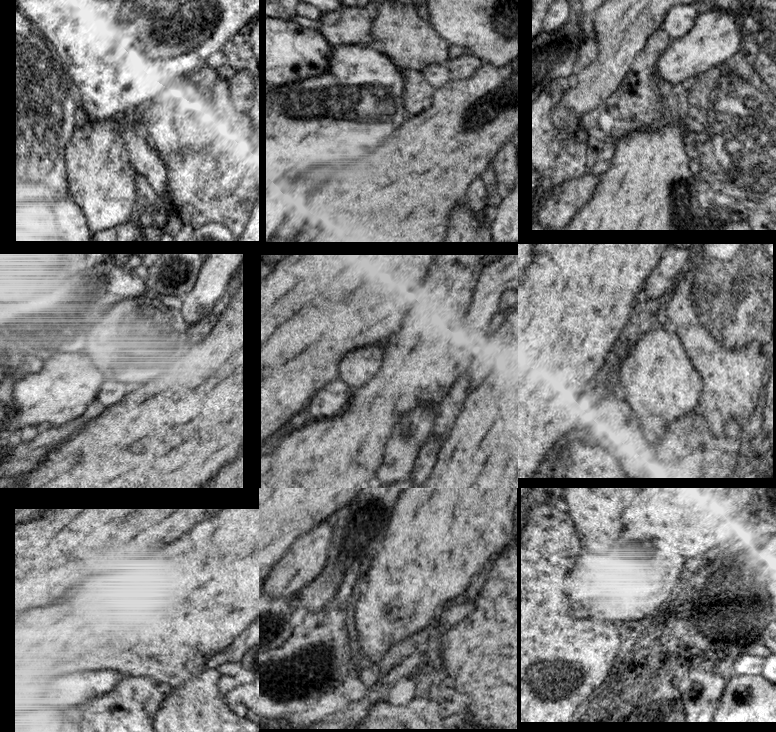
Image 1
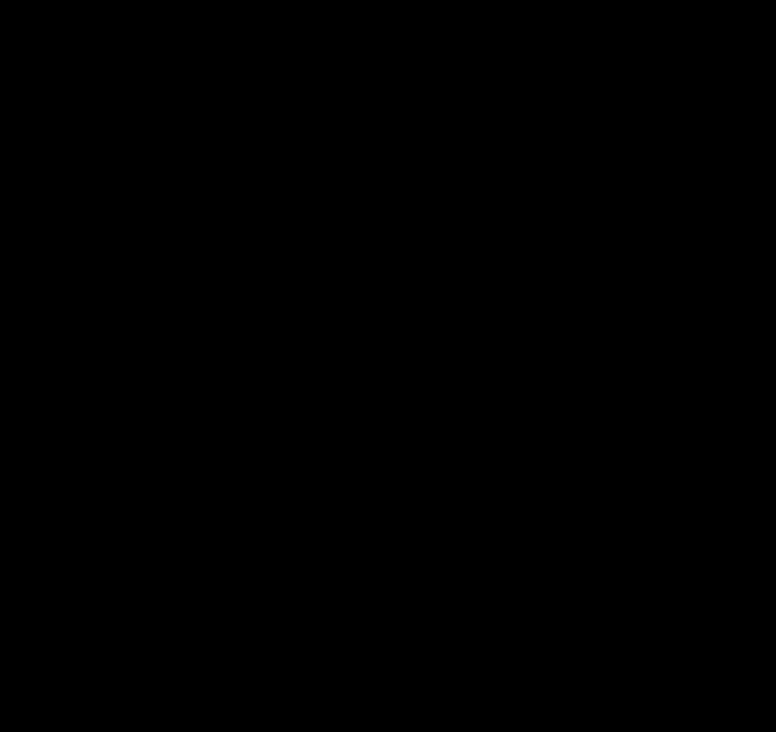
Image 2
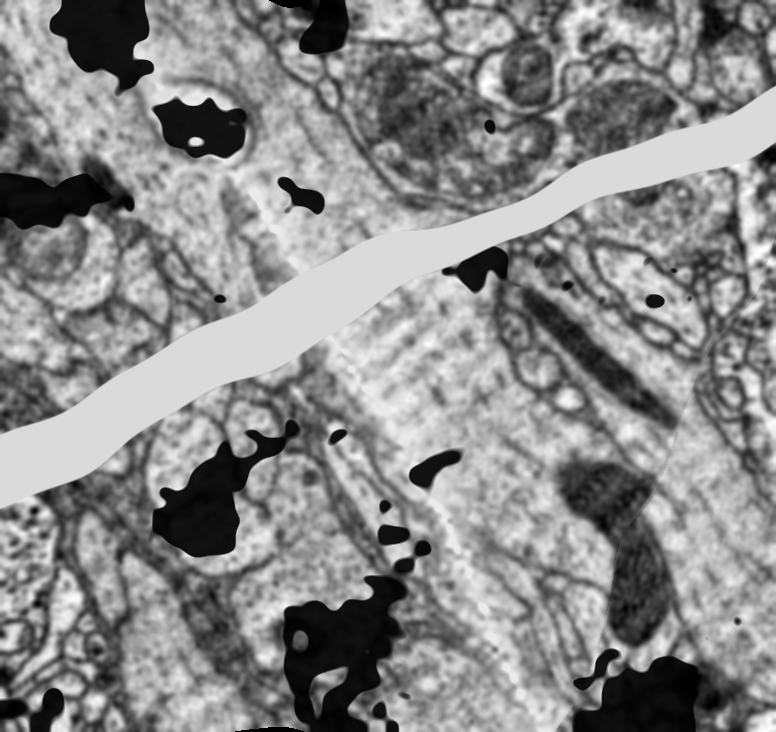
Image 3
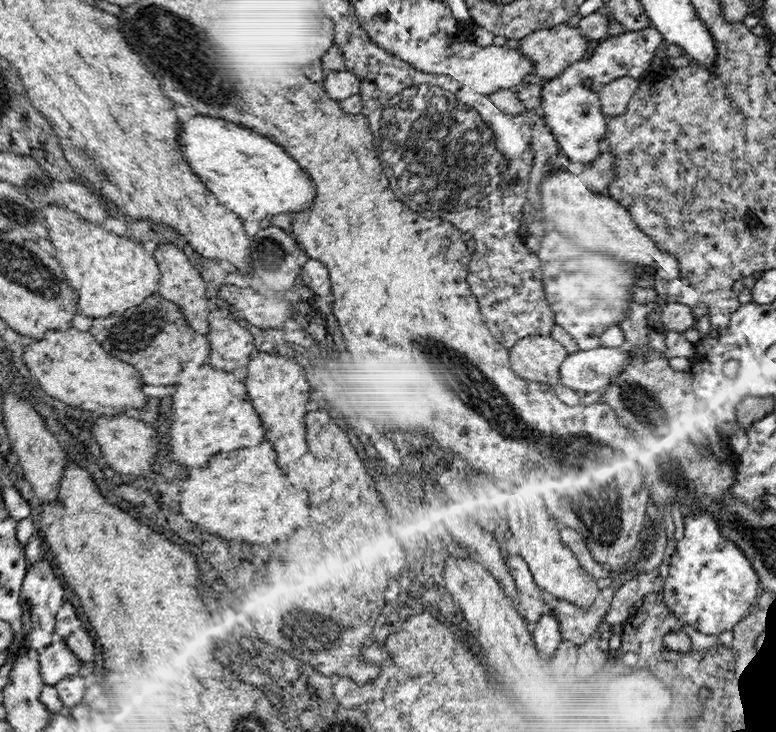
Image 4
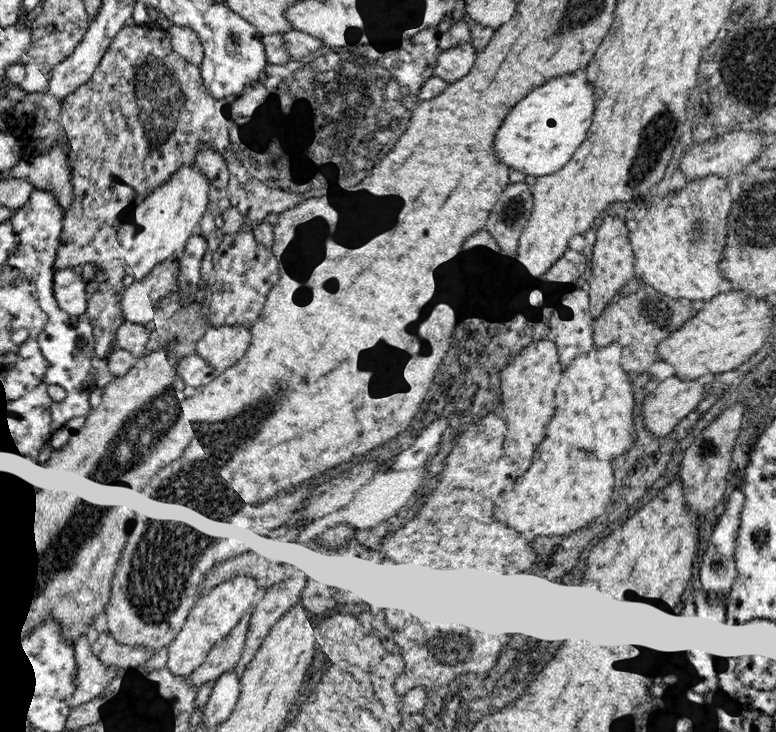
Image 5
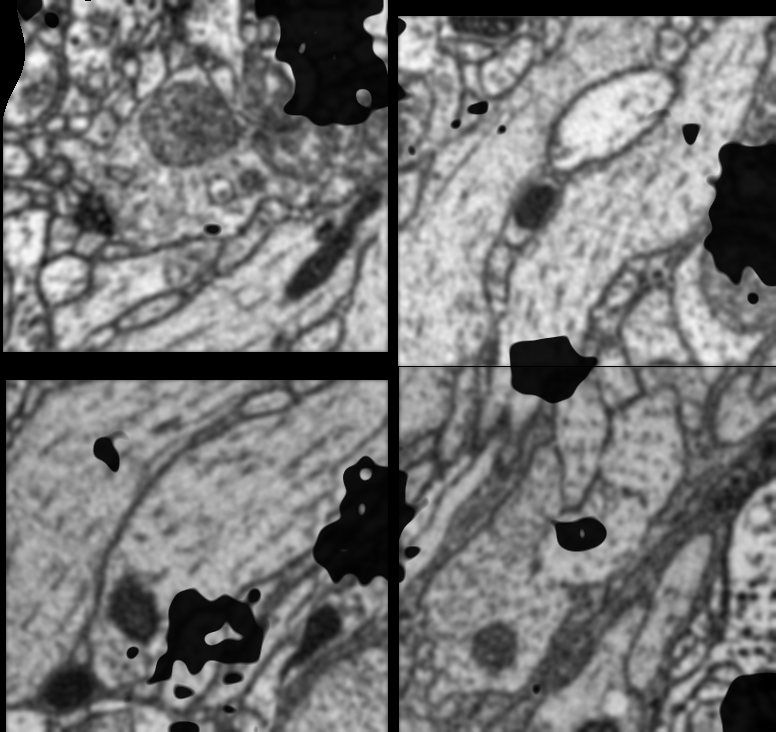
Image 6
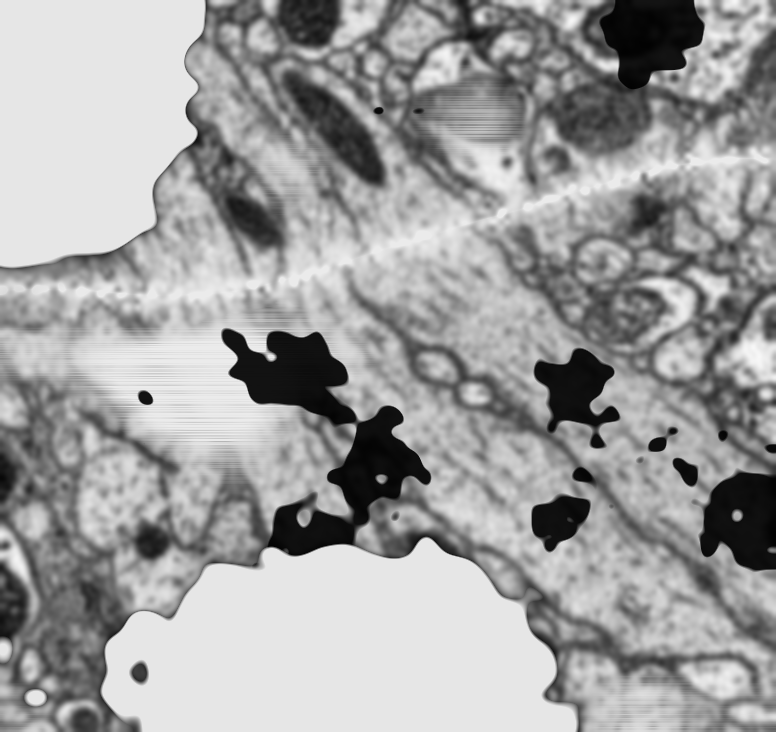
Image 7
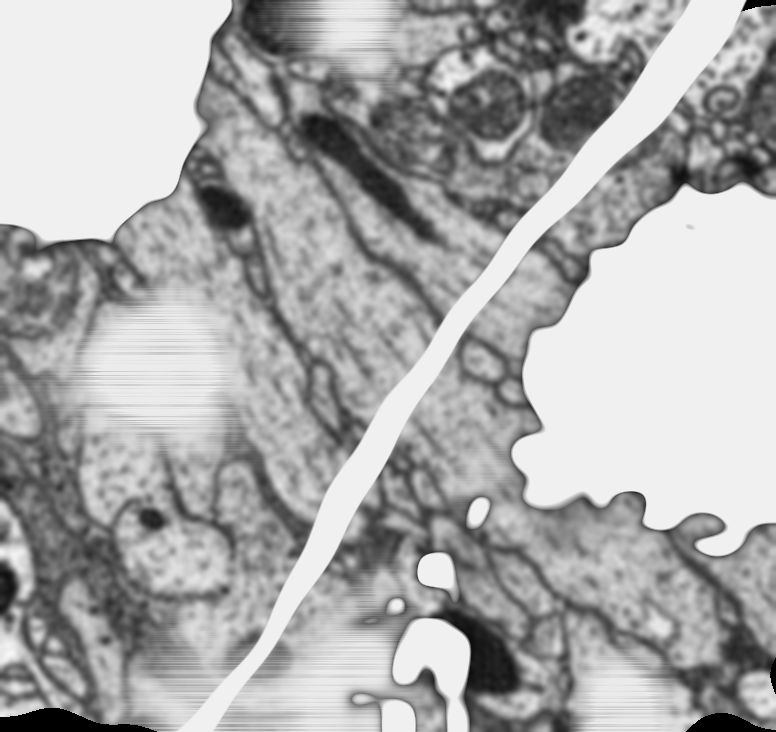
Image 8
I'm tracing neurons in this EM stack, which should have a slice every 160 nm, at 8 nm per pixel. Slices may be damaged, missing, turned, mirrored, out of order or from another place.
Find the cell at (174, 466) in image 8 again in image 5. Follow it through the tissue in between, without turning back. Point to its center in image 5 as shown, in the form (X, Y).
(530, 383)

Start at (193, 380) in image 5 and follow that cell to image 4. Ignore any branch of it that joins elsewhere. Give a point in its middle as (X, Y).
(592, 370)

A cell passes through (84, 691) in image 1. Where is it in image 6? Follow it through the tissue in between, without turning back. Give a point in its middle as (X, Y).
(17, 731)

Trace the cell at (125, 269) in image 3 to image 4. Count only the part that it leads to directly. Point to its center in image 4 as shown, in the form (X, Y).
(180, 282)

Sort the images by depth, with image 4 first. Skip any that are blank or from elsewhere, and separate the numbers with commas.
4, 5, 3, 6, 8, 7, 1

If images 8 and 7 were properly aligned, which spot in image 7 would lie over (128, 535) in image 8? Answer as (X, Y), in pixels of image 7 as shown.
(136, 556)

